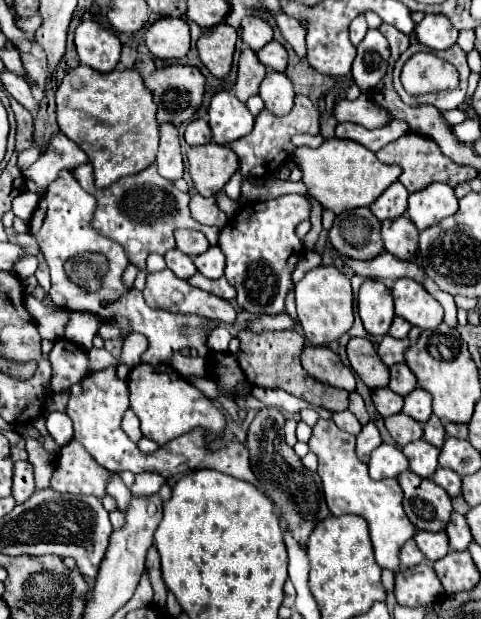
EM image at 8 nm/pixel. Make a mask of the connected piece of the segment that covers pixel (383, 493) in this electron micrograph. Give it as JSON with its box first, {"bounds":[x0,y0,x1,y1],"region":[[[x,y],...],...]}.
{"bounds":[308,419,416,573],"region":[[[318,419],[316,427],[312,429],[312,437],[308,441],[310,451],[318,457],[318,475],[324,485],[324,497],[332,515],[356,513],[364,517],[370,525],[370,535],[376,551],[376,561],[380,567],[392,569],[394,573],[400,569],[398,551],[400,547],[412,539],[416,527],[412,527],[410,519],[402,509],[402,489],[396,479],[382,479],[374,481],[368,475],[368,465],[364,465],[354,451],[356,437],[348,435],[346,431],[338,429],[336,423]]]}

